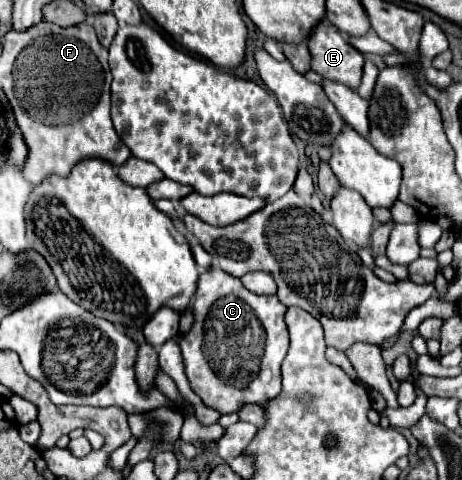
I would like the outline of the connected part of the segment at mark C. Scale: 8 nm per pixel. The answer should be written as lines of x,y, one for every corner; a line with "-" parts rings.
212,266
208,272
204,272
200,276
200,282
198,282
198,290
196,290
196,298
194,298
194,326
192,330
186,334
186,336
180,336
178,338
178,344
182,348
182,356
184,356
184,366
186,366
186,376
190,380
190,386
194,390
196,396
202,398
202,402
220,412
220,414
230,414
230,412
236,412
244,402
250,402
250,404
264,404
268,402
270,398
276,398
280,392
282,392
282,378
280,378
280,364
288,352
288,328
286,328
286,322
284,322
284,312
286,312
286,306
276,298
276,296
258,296
250,290
246,290
242,286
242,282
226,272
222,272
220,266

